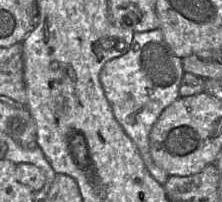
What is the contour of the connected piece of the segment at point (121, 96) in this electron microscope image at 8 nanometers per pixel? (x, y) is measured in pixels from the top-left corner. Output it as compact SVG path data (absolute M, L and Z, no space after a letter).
M161 30L135 32L128 51L108 61L100 73L100 81L113 114L139 150L154 179L165 186L169 175L155 164L150 152L150 132L166 107L179 97L184 75L182 60L165 43Z

